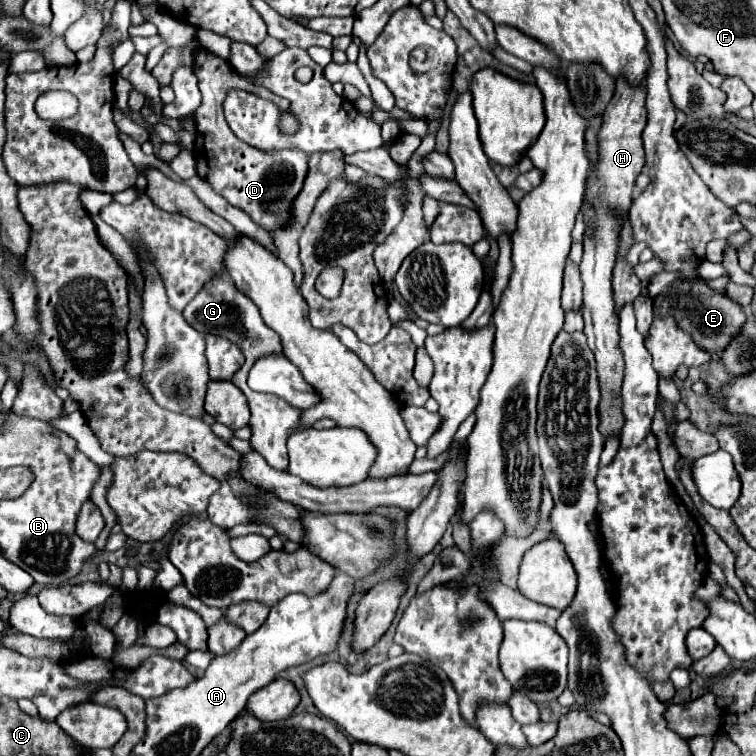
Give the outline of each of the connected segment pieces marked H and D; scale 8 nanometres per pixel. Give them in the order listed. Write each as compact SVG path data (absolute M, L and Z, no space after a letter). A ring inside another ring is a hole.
M615 79L615 95L603 113L603 127L599 131L599 165L595 165L589 173L589 201L595 205L599 215L599 225L595 237L585 237L583 243L583 259L581 259L581 277L583 277L583 317L585 317L585 335L591 351L595 353L597 373L599 373L599 431L603 437L621 437L623 429L623 353L619 351L619 317L615 315L613 287L611 287L611 271L615 265L615 253L619 245L619 225L625 219L631 207L631 195L635 187L637 175L645 167L643 139L641 133L647 125L647 109L645 85L635 91L635 87L627 87L623 79Z
M207 49L197 51L193 67L203 95L201 107L197 111L197 139L195 139L197 173L203 179L207 179L213 185L213 189L219 195L223 195L233 207L243 209L245 213L251 215L255 223L273 233L289 219L293 199L301 191L307 175L309 157L297 155L295 151L289 151L289 155L263 155L259 149L253 149L251 145L239 141L225 121L223 99L231 89L245 89L261 97L263 87L257 87L249 83L245 77L237 75L237 71L231 69L227 61L209 53Z

